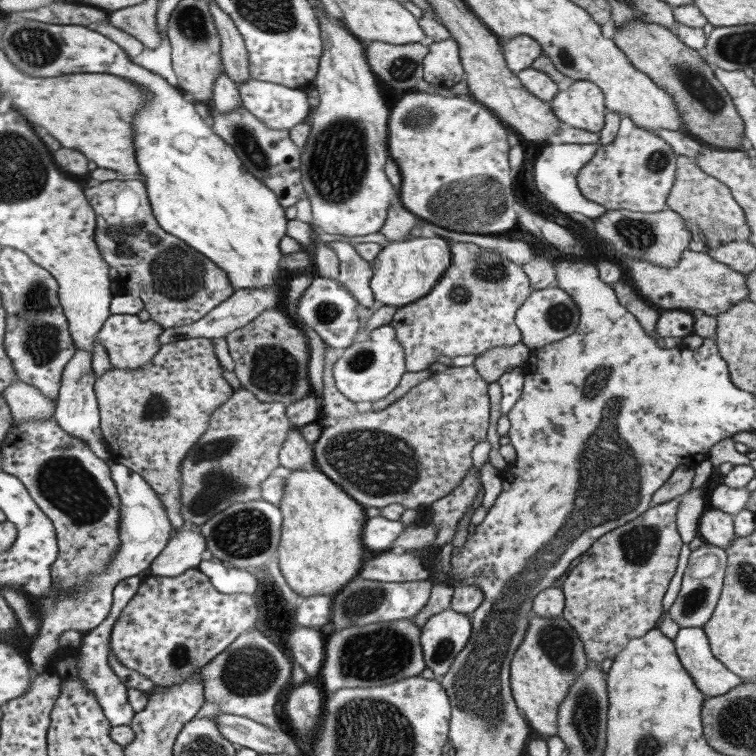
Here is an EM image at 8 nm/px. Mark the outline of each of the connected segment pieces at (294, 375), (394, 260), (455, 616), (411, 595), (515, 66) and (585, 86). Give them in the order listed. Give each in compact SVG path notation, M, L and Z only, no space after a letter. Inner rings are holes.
M269 309L239 330L226 336L230 353L236 362L235 374L243 389L256 394L261 401L281 402L287 406L313 394L309 380L309 345L307 336L286 312Z
M421 236L386 244L373 264L372 289L377 302L398 308L427 296L453 264L451 243L438 236Z
M451 608L432 616L422 627L421 642L426 666L436 678L444 677L453 667L473 634L472 619Z
M360 575L334 596L334 615L330 632L352 626L365 626L373 622L413 619L428 606L435 583L432 579L412 583L381 583L367 580Z
M520 35L513 39L499 38L499 40L509 68L513 72L518 73L531 67L535 60L543 55L541 44L538 44L531 36Z
M575 81L565 91L559 91L551 104L566 127L598 133L604 126L604 93L592 82Z

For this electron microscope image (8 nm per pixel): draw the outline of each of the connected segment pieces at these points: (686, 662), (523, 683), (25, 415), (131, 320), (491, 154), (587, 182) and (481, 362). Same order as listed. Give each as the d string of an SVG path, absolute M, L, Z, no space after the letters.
M701 627L679 628L672 643L679 663L703 694L719 696L742 682L715 660Z
M533 614L523 644L512 664L512 687L517 704L535 731L548 737L557 736L560 708L570 688L585 672L585 645L580 633L564 616L547 617Z
M22 381L11 383L1 396L9 403L15 421L17 418L21 421L45 421L53 419L57 411L57 401L47 398L36 386Z
M112 314L98 335L98 342L105 348L112 367L128 370L144 367L157 356L162 349L160 338L163 333L162 324L156 323L152 318L143 321L137 315Z
M412 90L392 107L390 116L389 150L403 172L401 204L419 218L445 228L457 228L457 232L506 234L518 226L521 204L511 197L513 188L517 188L517 171L510 163L510 128L496 112L471 95L447 97L445 92Z
M621 116L615 138L609 144L600 144L591 160L585 164L580 172L579 188L587 200L596 202L606 210L630 210L633 212L659 212L668 208L666 198L674 184L676 176L676 154L673 149L655 132L643 129Z
M523 342L515 346L499 346L478 355L474 365L489 383L498 382L506 372L522 368L531 354L534 350Z

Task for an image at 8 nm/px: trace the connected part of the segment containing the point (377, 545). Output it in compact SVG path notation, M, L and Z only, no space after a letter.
M381 515L369 518L364 529L365 546L371 554L388 552L407 528L401 520L387 520Z

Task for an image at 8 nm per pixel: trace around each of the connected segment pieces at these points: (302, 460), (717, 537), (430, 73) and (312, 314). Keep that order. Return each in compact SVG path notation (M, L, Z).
M294 428L289 432L287 441L279 453L282 471L317 468L314 446L305 439L301 428Z
M705 507L698 522L698 536L705 544L725 550L735 538L732 518L725 512Z
M454 40L438 41L429 46L429 55L424 60L424 80L443 88L453 88L466 78L466 70L460 55L460 45Z
M315 280L304 290L294 312L302 322L316 331L326 345L346 349L352 345L351 342L361 326L356 314L357 306L359 302L356 296L353 293L347 294L345 286L338 280Z

